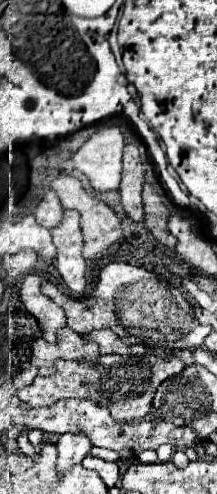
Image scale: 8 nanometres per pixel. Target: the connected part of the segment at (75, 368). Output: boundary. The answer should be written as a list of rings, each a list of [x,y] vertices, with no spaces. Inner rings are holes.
[[[108,354],[102,356],[98,366],[86,364],[84,360],[58,360],[56,374],[48,378],[34,378],[34,382],[20,390],[20,400],[32,408],[50,406],[62,398],[86,398],[106,406],[112,412],[112,418],[118,422],[130,422],[144,418],[152,410],[152,400],[156,388],[170,376],[176,376],[184,370],[186,362],[178,356],[170,360],[154,354],[146,356],[118,356]]]

